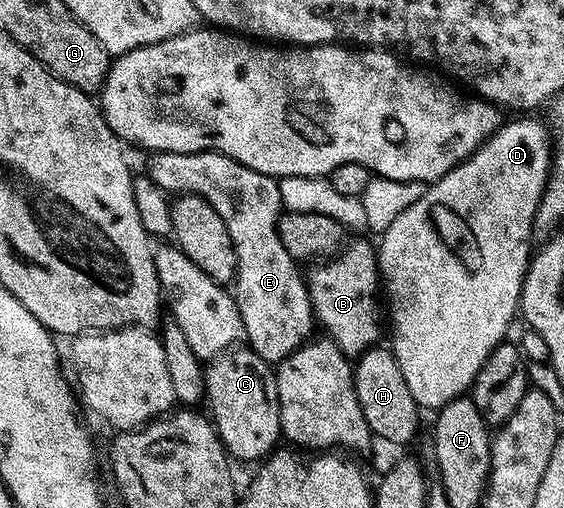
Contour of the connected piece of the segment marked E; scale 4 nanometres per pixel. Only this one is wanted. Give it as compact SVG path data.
M154 151L148 158L146 175L161 189L169 194L191 193L202 196L213 204L217 216L225 220L229 228L231 242L235 246L237 268L233 283L233 297L237 312L241 312L245 342L261 360L278 364L288 358L312 337L311 329L316 329L315 311L311 309L311 294L307 291L307 282L299 275L296 259L285 252L279 235L279 215L284 213L279 183L265 173L259 173L239 161L215 151L201 153L165 153Z

